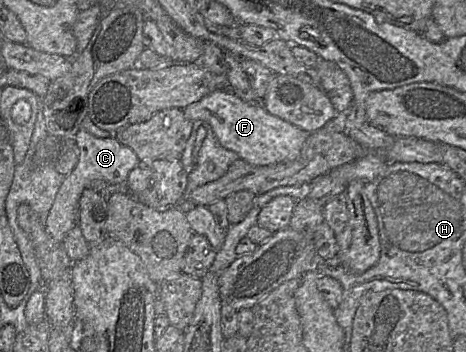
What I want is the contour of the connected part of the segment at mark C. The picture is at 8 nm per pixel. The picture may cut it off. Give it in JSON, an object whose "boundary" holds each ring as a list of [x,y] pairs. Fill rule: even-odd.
{"boundary":[[[79,129],[73,140],[78,148],[77,163],[62,182],[45,221],[46,231],[57,242],[62,242],[67,232],[78,224],[79,200],[92,182],[125,183],[129,172],[139,161],[134,151],[120,143],[113,135],[108,138],[96,138],[84,129]]]}

